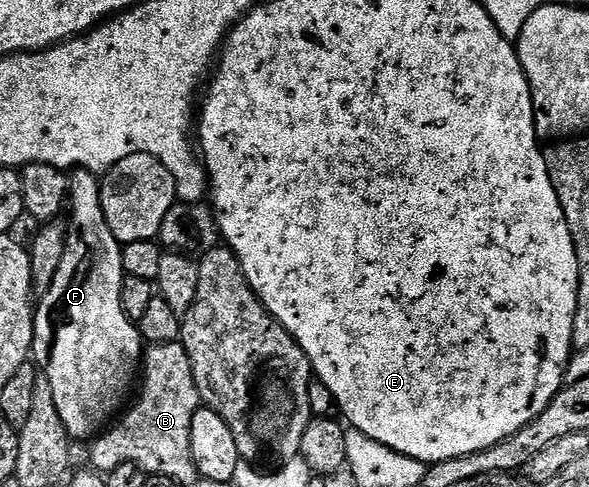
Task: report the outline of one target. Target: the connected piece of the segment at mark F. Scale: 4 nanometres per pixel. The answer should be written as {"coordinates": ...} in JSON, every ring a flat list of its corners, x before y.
{"coordinates":[[86,171,76,175,71,183,79,194,73,199,73,219,69,221,64,255,33,316,34,344,38,348,49,347,43,375,53,375,50,385,57,395,54,403,65,432,73,441,89,439,93,434,94,438,122,410,121,402,143,359,138,324,122,307,122,246,105,219,98,178]]}

